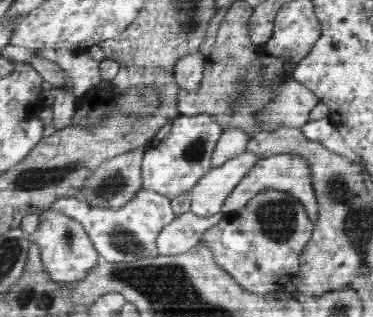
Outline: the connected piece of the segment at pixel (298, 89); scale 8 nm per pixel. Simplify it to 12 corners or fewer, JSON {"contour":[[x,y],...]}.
{"contour":[[284,80],[258,113],[264,130],[301,128],[320,102],[305,85]]}

